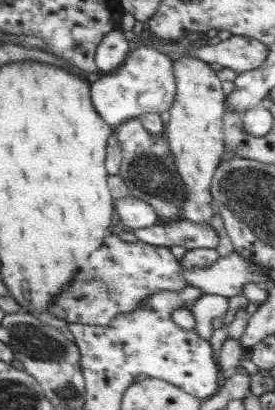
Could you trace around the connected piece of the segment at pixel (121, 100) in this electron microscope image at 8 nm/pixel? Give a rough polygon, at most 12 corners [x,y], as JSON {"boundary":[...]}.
{"boundary":[[132,49],[90,82],[94,111],[115,128],[170,110],[172,61]]}

